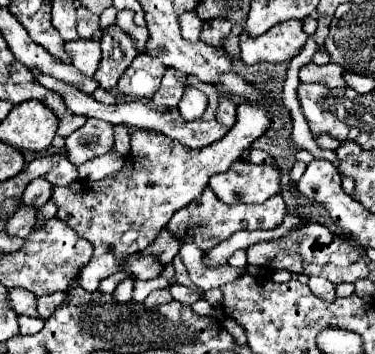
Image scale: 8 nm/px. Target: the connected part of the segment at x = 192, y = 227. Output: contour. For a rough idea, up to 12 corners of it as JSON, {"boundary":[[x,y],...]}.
{"boundary":[[207,187],[171,217],[179,241],[201,251],[241,229],[275,229],[281,195],[225,205]]}

